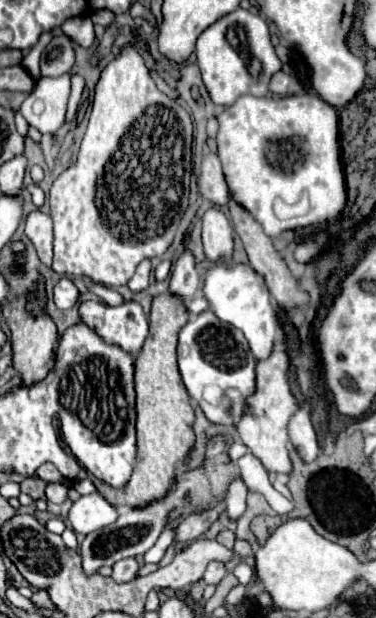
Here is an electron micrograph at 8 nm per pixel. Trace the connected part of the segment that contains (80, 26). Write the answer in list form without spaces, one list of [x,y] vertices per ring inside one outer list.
[[[77,16],[77,18],[69,18],[63,22],[60,27],[75,44],[81,44],[85,48],[89,48],[95,40],[95,32],[93,32],[93,22],[89,16]]]

